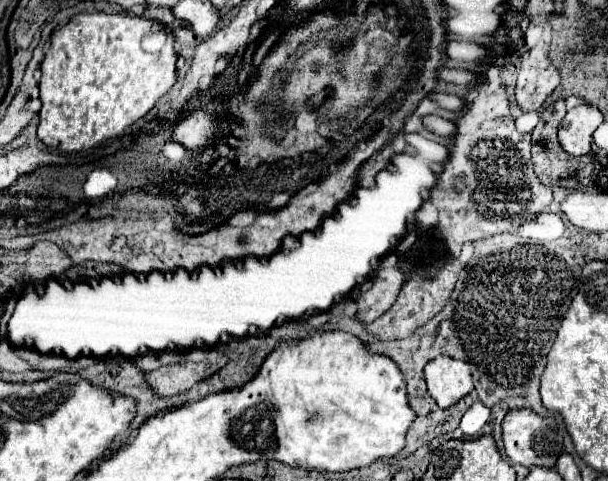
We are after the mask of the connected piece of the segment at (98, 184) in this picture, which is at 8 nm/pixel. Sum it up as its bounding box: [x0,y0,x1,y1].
[83,169,117,201]

